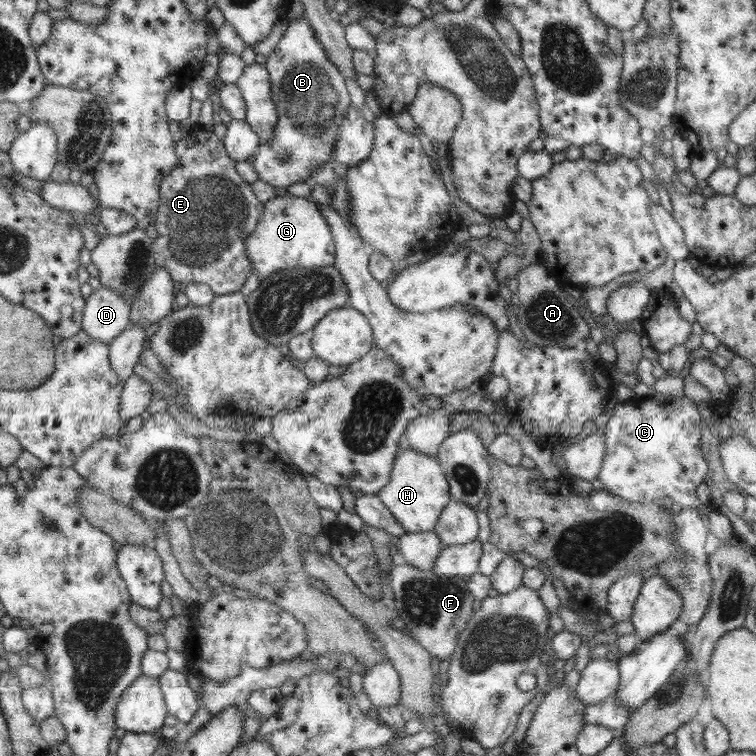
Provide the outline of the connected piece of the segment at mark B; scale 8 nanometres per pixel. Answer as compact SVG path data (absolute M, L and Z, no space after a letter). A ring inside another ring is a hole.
M304 14L290 20L284 36L267 57L265 67L271 80L270 92L277 108L277 123L273 137L259 144L251 164L260 180L274 187L288 187L305 182L312 171L331 160L351 100L345 76L340 74L339 68L316 40L316 33Z

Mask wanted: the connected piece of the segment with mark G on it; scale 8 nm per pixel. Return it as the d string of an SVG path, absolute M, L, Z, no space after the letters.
M288 194L267 200L256 230L243 241L251 267L261 280L287 268L314 268L334 264L335 242L331 228L316 203L308 197Z

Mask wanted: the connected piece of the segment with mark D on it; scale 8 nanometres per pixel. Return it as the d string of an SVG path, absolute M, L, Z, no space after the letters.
M107 286L99 287L88 296L83 310L81 327L94 340L101 340L110 344L113 338L116 338L130 324L131 305L128 304L123 296Z

